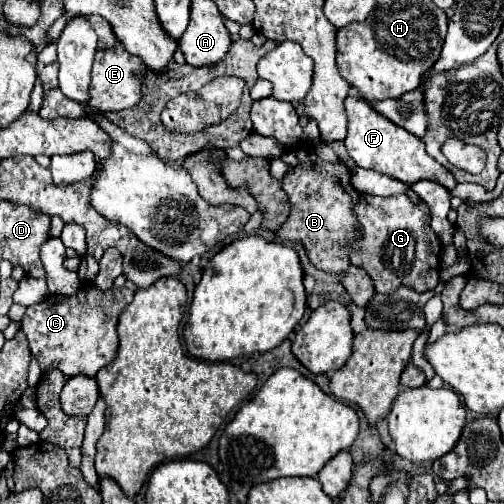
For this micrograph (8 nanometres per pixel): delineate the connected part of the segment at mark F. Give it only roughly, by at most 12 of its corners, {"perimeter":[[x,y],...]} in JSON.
{"perimeter":[[346,98],[344,146],[360,168],[406,184],[454,176],[424,142],[378,114]]}

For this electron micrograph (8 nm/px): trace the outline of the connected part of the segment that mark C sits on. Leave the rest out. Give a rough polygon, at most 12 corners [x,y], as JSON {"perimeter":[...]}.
{"perimeter":[[90,286],[26,308],[40,370],[94,378],[132,294]]}

